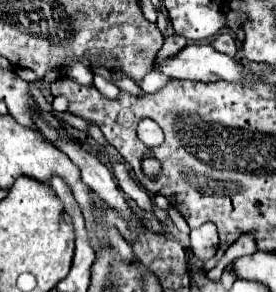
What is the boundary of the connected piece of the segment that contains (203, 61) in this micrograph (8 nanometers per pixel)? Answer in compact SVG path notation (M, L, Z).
M189 44L177 56L165 60L159 68L169 78L177 80L199 80L199 82L245 82L247 66L235 58L211 48L211 44Z

